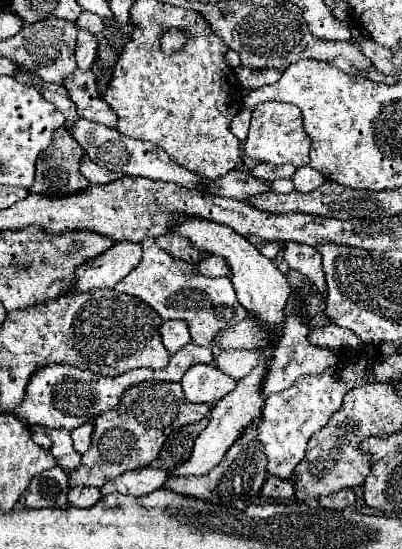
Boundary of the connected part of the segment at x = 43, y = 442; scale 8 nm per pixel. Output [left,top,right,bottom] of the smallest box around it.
[31,425,51,449]

